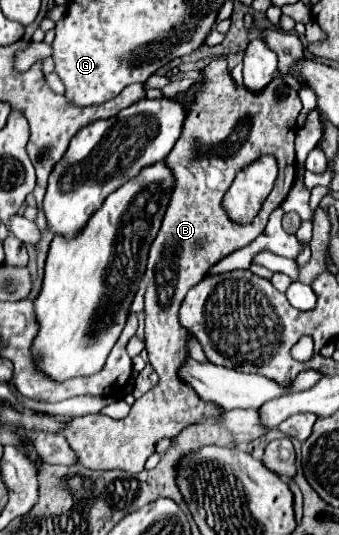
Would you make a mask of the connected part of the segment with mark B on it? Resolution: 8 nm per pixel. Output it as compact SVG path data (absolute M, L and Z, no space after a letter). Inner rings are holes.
M213 58L201 76L205 78L203 82L193 82L187 90L173 96L173 100L185 106L187 114L179 140L163 160L173 174L175 186L161 230L151 244L149 262L143 276L147 286L145 346L149 352L149 362L159 374L159 384L137 398L131 412L123 420L113 420L105 414L71 420L65 438L77 452L79 464L89 470L119 468L127 472L141 472L147 458L157 452L155 446L159 440L173 438L183 428L221 414L219 404L201 400L197 392L179 378L179 368L189 360L187 344L191 338L191 332L179 322L179 308L189 288L197 284L197 280L205 278L213 264L247 246L265 230L265 220L269 220L273 208L281 206L295 182L293 140L297 118L303 110L299 94L287 86L281 76L273 78L273 82L259 92L237 86L227 70L225 58ZM261 154L277 156L279 176L275 188L251 224L233 224L221 208L221 198L225 188L229 188L233 182L237 170Z

